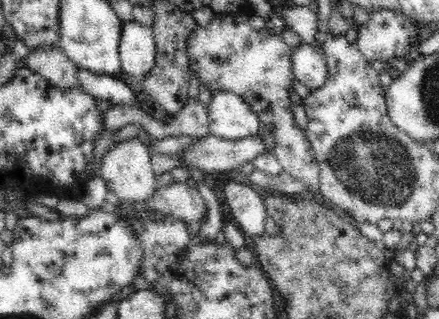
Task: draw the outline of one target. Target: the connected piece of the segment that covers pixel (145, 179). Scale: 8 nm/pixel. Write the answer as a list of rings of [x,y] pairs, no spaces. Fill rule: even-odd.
[[[139,137],[129,138],[118,142],[104,154],[101,160],[100,177],[104,179],[108,190],[114,192],[118,202],[150,202],[150,198],[158,188],[156,175],[150,164],[151,154],[148,147]]]

